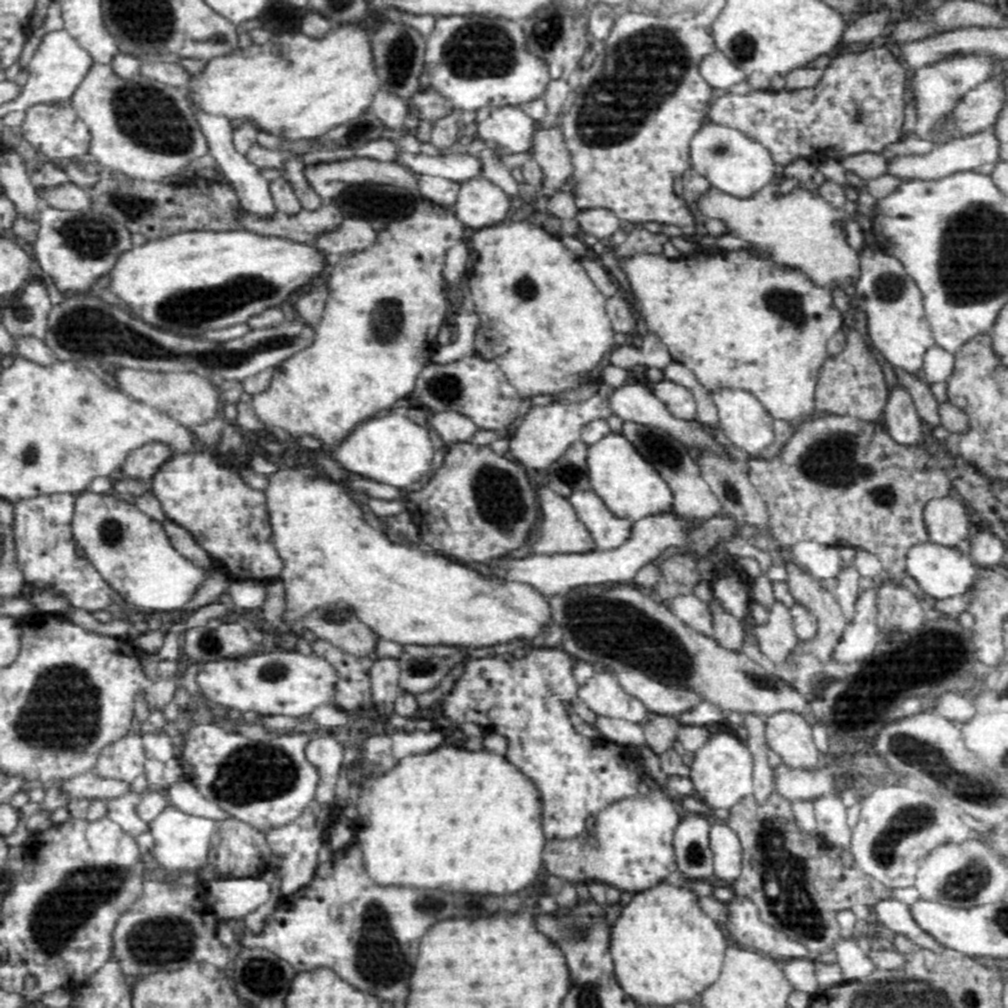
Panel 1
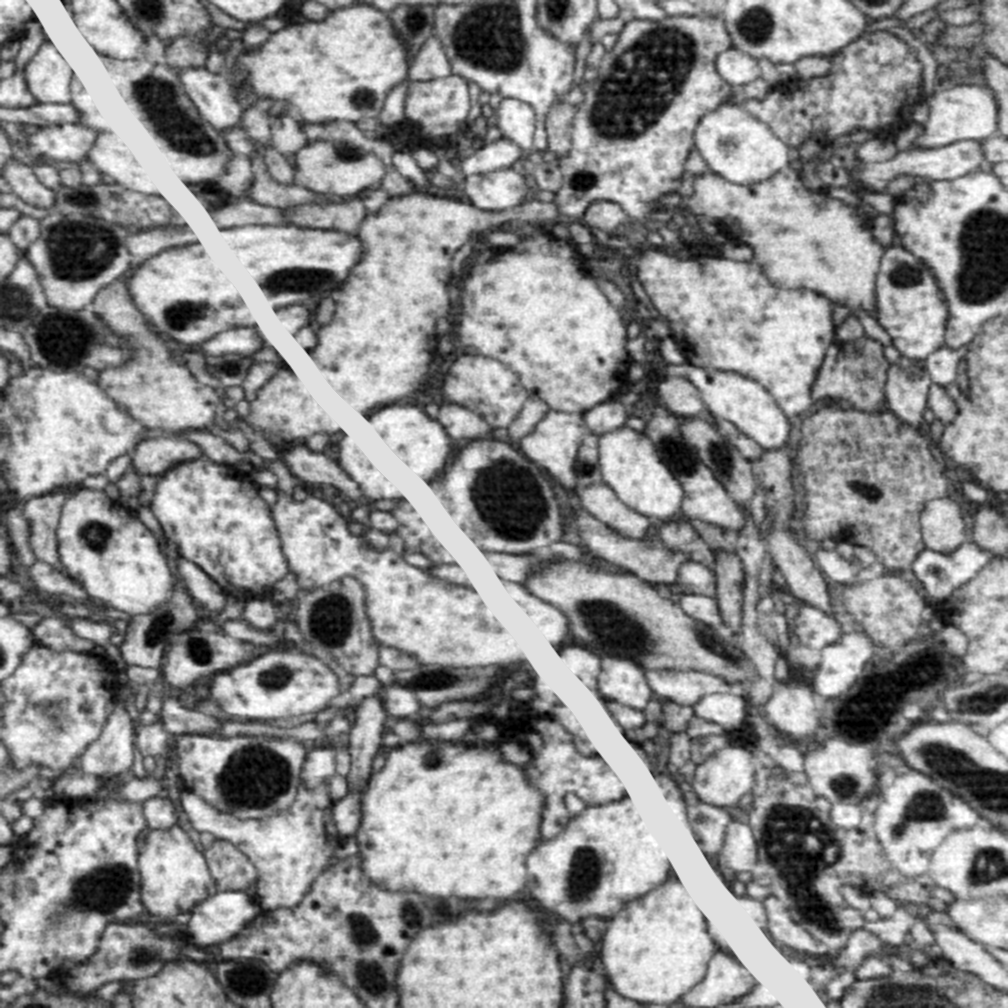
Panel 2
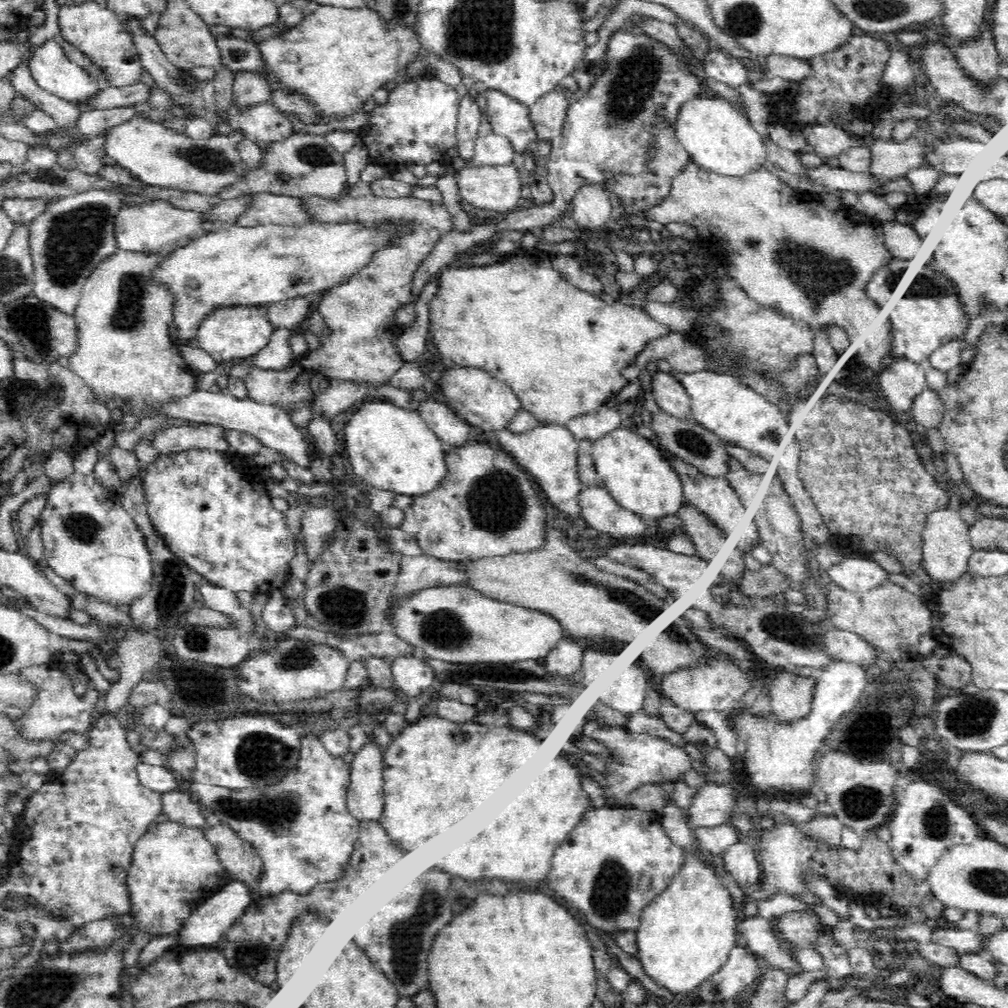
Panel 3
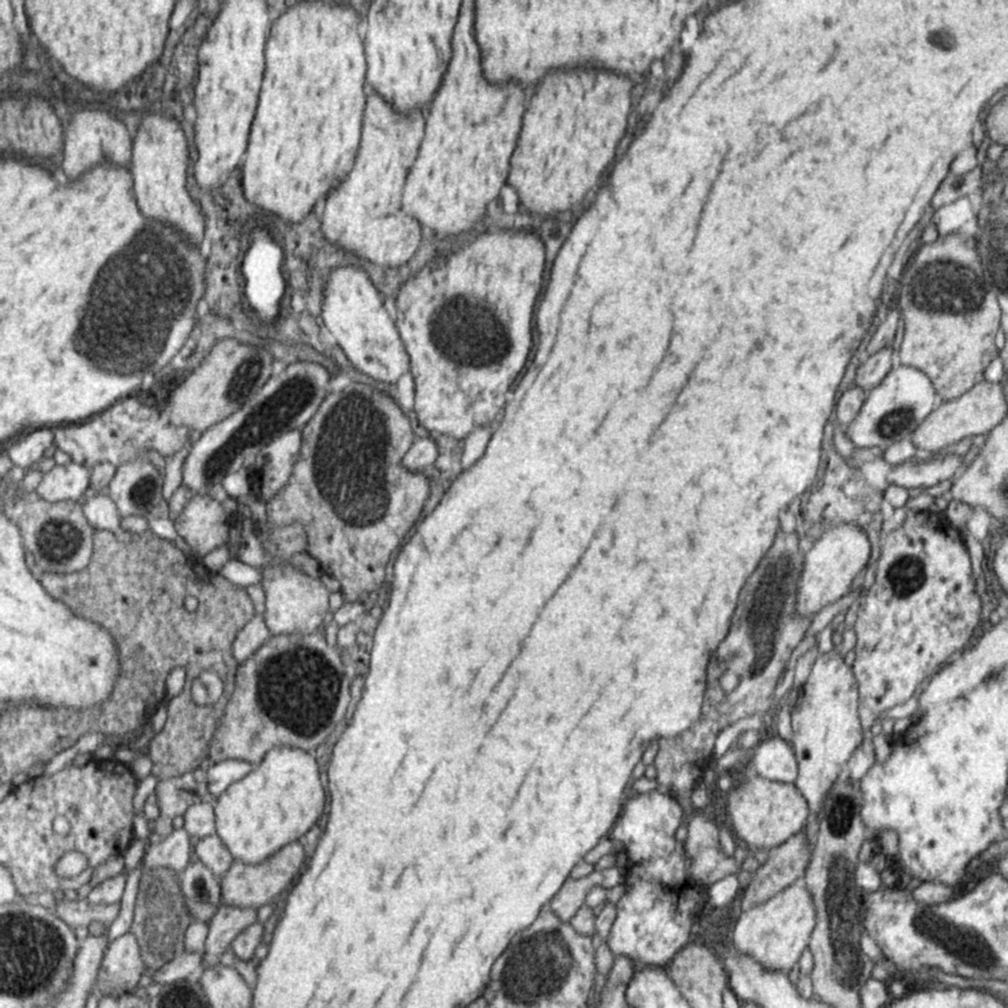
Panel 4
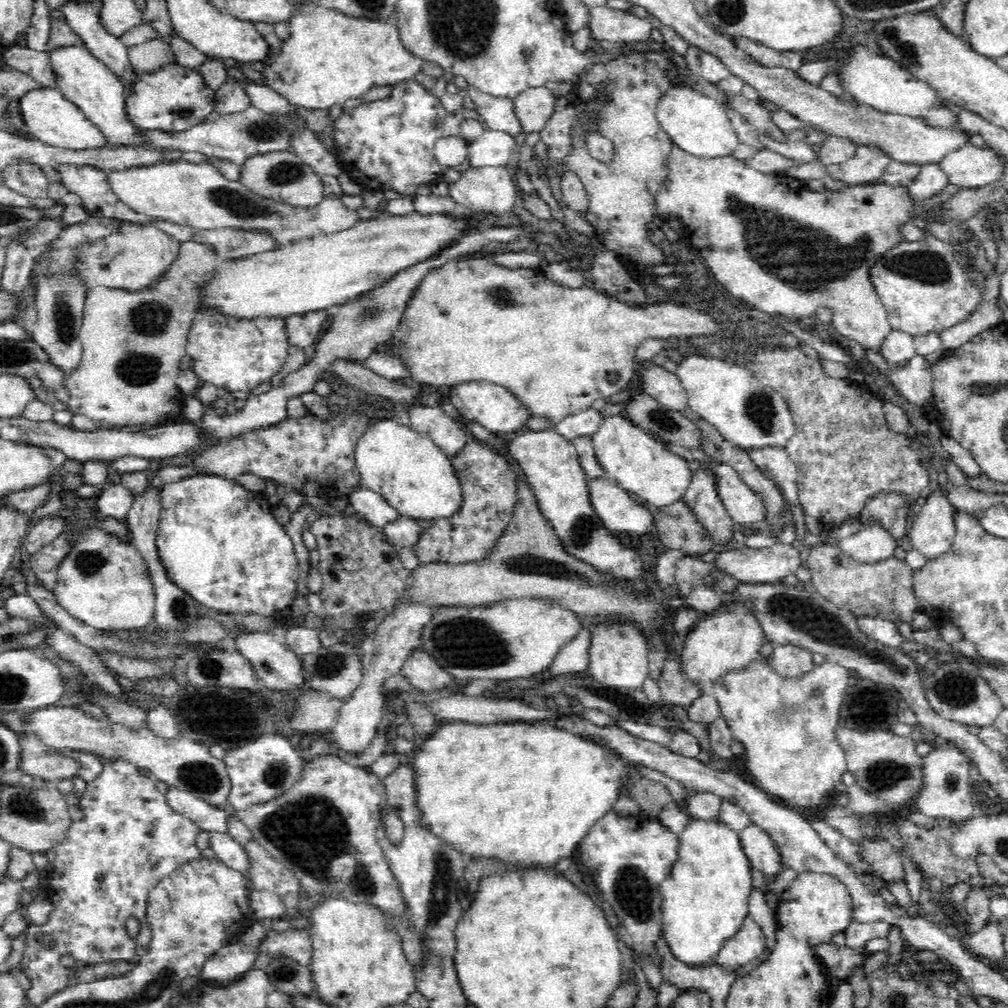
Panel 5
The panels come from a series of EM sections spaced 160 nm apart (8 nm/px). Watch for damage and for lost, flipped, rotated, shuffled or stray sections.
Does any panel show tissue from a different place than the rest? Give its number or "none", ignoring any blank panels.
4

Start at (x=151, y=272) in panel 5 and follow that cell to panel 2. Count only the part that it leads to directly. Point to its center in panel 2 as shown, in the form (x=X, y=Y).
(x=152, y=241)

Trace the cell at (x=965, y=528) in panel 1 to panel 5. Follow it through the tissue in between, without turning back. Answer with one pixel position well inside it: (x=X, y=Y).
(x=934, y=534)

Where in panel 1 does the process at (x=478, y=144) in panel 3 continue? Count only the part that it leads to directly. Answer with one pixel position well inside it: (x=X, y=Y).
(x=459, y=168)

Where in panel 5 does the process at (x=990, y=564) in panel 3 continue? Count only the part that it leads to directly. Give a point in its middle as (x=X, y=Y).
(x=999, y=520)

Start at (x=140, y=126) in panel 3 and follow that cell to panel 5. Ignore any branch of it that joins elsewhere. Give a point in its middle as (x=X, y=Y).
(x=193, y=194)

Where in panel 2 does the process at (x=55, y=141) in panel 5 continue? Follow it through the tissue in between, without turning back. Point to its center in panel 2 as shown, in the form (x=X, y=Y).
(x=49, y=74)

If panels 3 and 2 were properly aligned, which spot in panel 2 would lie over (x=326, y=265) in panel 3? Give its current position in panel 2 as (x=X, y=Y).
(x=343, y=265)

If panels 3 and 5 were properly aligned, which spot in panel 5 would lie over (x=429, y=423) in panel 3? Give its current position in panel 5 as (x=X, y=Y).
(x=431, y=432)

